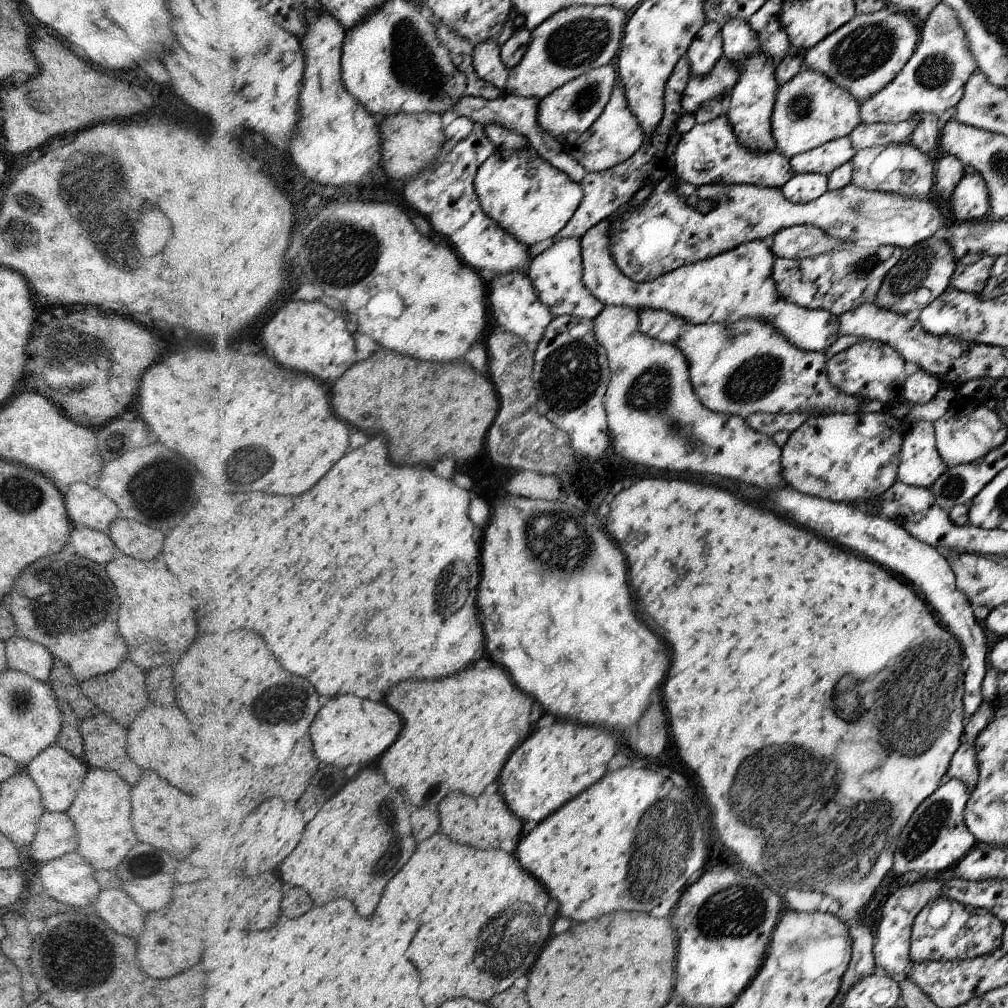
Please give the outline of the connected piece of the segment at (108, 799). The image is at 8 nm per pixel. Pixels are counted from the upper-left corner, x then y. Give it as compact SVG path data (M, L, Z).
M90 768L82 790L65 812L76 827L76 852L95 870L116 870L139 841L131 821L131 786L117 772Z

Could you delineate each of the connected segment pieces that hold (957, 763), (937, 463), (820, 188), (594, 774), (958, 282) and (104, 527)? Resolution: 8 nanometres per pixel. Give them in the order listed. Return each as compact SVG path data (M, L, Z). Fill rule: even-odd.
M968 740L962 741L962 746L956 750L956 754L952 757L948 772L944 779L960 778L967 783L974 792L978 782L978 760L976 760L977 742Z
M912 422L912 429L904 435L899 461L897 480L910 486L930 488L946 472L947 465L935 445L933 423Z
M795 173L795 175L781 186L786 200L793 203L806 204L815 201L829 190L830 178L820 173Z
M556 722L550 728L532 731L532 736L524 741L520 750L511 754L510 760L504 765L498 785L510 810L524 823L536 822L537 825L606 776L608 762L612 760L616 750L618 750L616 738L608 732L606 727L594 728L594 726L584 726L580 723Z
M982 257L974 264L959 265L951 285L960 292L980 294L988 282L989 270L994 262L995 257Z
M76 483L63 493L69 520L75 527L108 532L112 523L119 519L119 506L99 489L93 489L86 483Z

